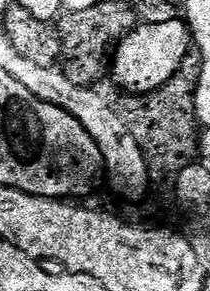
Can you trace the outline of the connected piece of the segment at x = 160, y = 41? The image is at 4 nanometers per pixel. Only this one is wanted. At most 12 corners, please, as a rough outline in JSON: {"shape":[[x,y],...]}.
{"shape":[[182,17],[139,24],[116,45],[109,74],[155,94],[192,48]]}

